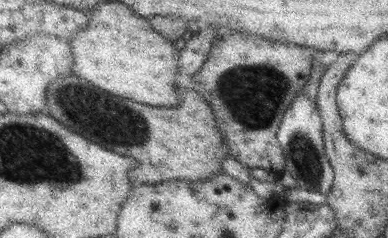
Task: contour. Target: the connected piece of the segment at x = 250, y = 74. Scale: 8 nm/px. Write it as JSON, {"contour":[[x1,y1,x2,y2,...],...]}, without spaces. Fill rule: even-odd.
{"contour":[[223,30,221,35,218,35,214,38,211,44,211,49,209,49,209,54,207,54,207,60,203,63,203,66,194,73,190,77,190,88,194,89,200,96,205,98,205,101,210,105,211,111,215,116,215,123,217,123,217,129,219,129,219,133,221,137,224,138,225,145,229,148,229,153,231,157,235,158,235,161,239,161,239,163,243,163,243,165,247,165,247,167,259,167,267,171,270,175,272,175,269,171,273,171,273,175,277,173,277,171,281,171,283,169,283,152,276,140,276,132,279,127,279,123,281,122,281,118,283,112,289,107,289,104,293,101,293,98,296,96,296,93,301,90,307,78,309,77,309,73,311,73,313,58,312,55,308,56,302,51,299,46,285,46,281,44,280,41,265,39,264,37,257,35,241,35,239,33,233,33,233,31]]}

